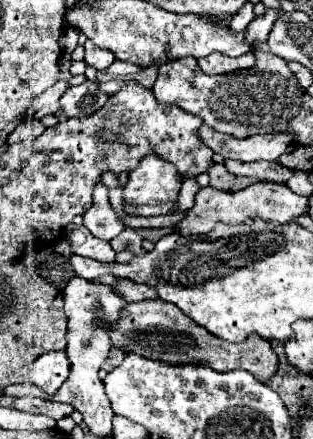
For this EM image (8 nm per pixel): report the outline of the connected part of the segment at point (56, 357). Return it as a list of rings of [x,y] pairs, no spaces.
[[[47,352],[39,356],[31,366],[31,382],[45,394],[53,396],[59,384],[69,376],[69,360],[65,352]]]

